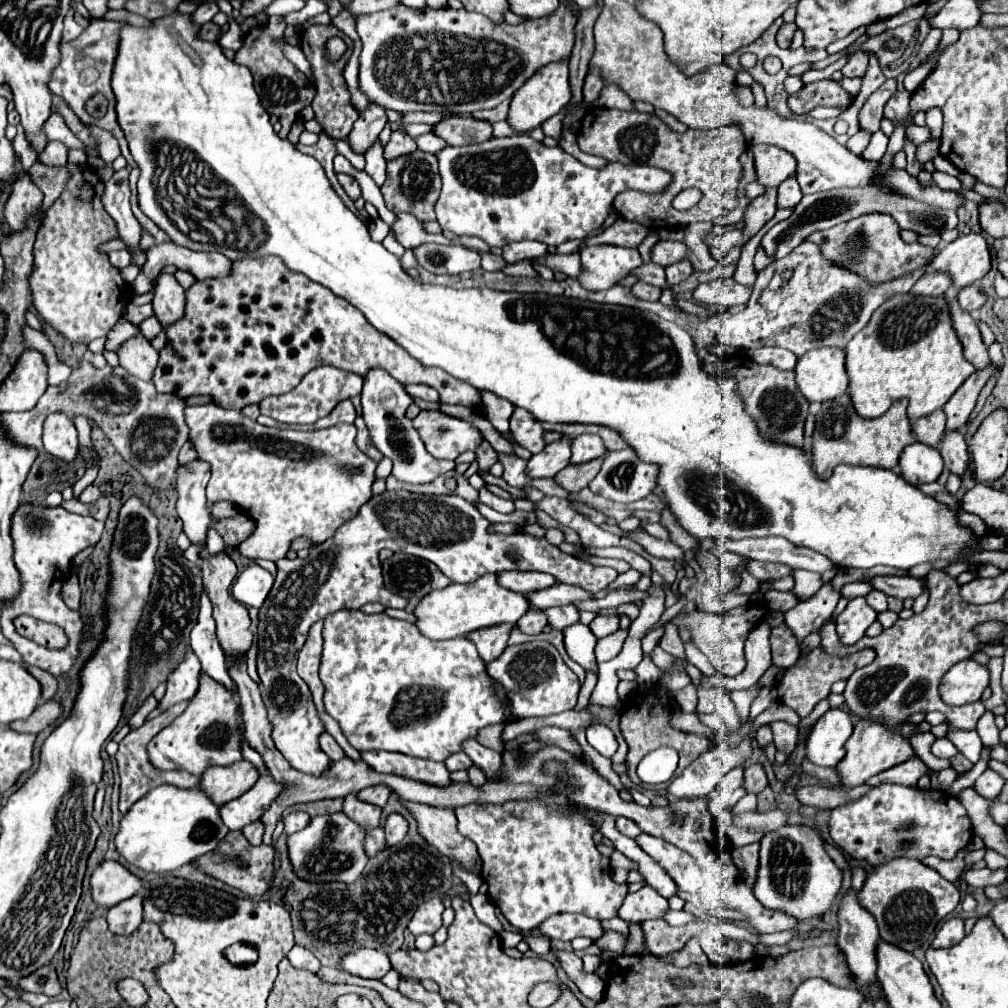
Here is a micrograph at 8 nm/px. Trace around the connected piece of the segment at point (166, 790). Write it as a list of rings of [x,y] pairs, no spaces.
[[[165,783],[131,805],[121,819],[115,845],[117,851],[139,869],[167,873],[215,851],[227,833],[229,829],[221,821],[219,807],[201,789],[177,789]]]

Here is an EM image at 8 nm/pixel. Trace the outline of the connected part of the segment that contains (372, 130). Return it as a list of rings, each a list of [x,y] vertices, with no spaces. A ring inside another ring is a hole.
[[[369,105],[367,113],[363,113],[355,121],[355,125],[349,133],[351,151],[357,153],[357,155],[365,155],[365,151],[377,141],[377,137],[383,131],[385,123],[387,123],[385,111],[379,109],[379,105]]]

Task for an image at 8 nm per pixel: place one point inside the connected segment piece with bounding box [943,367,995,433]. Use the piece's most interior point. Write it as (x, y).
(958, 408)

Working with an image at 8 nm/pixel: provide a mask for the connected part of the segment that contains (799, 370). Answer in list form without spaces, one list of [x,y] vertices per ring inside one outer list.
[[[837,347],[811,349],[807,355],[799,357],[795,373],[799,391],[811,403],[823,403],[831,397],[839,397],[849,387],[845,351]]]

